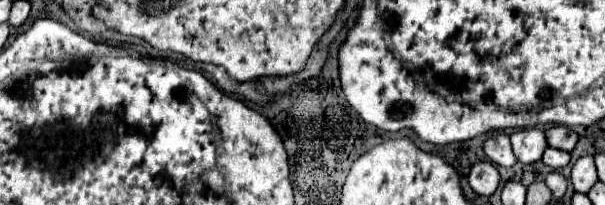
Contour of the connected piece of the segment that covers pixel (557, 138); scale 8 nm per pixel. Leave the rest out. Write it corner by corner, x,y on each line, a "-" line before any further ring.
552,127
546,131
546,139
550,147
562,149
562,151
572,151
578,143
578,135
568,129
568,127

